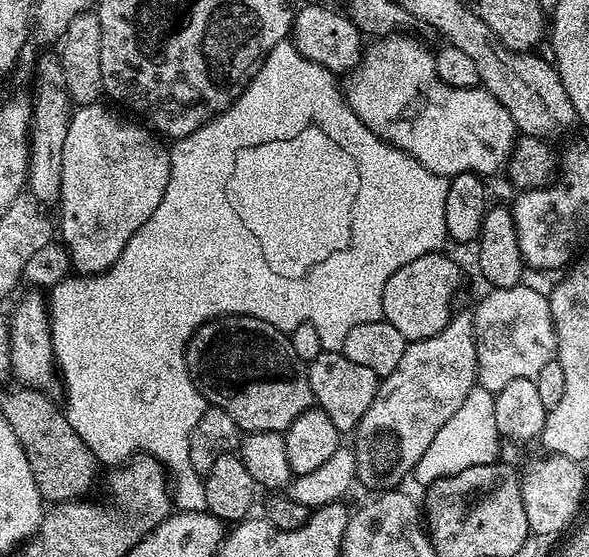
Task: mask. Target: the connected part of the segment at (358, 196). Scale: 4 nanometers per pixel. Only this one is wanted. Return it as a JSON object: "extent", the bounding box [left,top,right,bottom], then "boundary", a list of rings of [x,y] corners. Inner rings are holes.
{"extent":[48,39,449,515],"boundary":[[[287,39],[281,41],[269,53],[265,61],[259,64],[258,72],[254,74],[254,78],[250,80],[250,84],[247,85],[246,90],[220,116],[213,117],[204,127],[192,131],[192,135],[177,138],[169,146],[170,178],[168,179],[167,189],[164,191],[163,198],[160,200],[160,205],[156,207],[156,211],[152,217],[132,235],[122,253],[122,257],[117,259],[115,265],[105,273],[98,273],[94,276],[68,275],[59,285],[49,290],[48,308],[50,311],[52,347],[54,348],[56,369],[60,374],[60,385],[62,381],[63,387],[66,388],[64,408],[68,423],[72,423],[72,431],[76,431],[76,435],[80,435],[80,439],[84,439],[84,443],[88,443],[88,451],[92,451],[92,455],[98,460],[99,466],[122,467],[125,466],[127,461],[139,455],[153,457],[155,461],[161,461],[166,466],[169,476],[172,478],[173,504],[183,513],[196,513],[201,515],[206,512],[206,483],[203,474],[196,472],[192,467],[192,459],[190,458],[192,431],[196,431],[200,419],[206,414],[208,408],[206,398],[202,396],[202,392],[196,387],[196,383],[190,377],[190,369],[186,366],[186,346],[190,344],[190,340],[194,338],[194,334],[209,321],[216,321],[220,317],[255,317],[264,323],[272,323],[272,327],[276,327],[281,333],[287,335],[293,334],[293,329],[300,328],[302,324],[311,325],[314,328],[315,335],[318,336],[319,343],[322,344],[321,348],[323,350],[341,350],[344,339],[348,339],[348,333],[352,331],[352,327],[356,327],[362,323],[383,320],[382,304],[384,303],[384,285],[388,282],[388,279],[391,279],[392,275],[396,274],[396,271],[399,271],[405,264],[412,263],[413,260],[428,255],[429,253],[439,252],[443,248],[442,244],[447,244],[448,238],[446,236],[446,224],[444,223],[444,199],[448,199],[449,180],[440,175],[436,175],[432,171],[428,171],[428,167],[416,163],[416,159],[412,159],[412,155],[395,149],[393,145],[386,144],[382,138],[369,132],[366,126],[359,122],[356,111],[352,111],[352,107],[346,101],[345,92],[340,88],[340,81],[339,85],[338,81],[339,78],[335,74],[329,73],[324,67],[313,65],[308,59],[304,59],[300,55],[300,51],[296,51],[293,40]]]}

